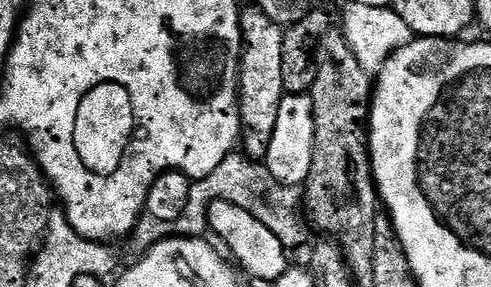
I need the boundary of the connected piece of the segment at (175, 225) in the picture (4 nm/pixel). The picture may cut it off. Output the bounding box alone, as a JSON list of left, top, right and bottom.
[132,151,312,251]

